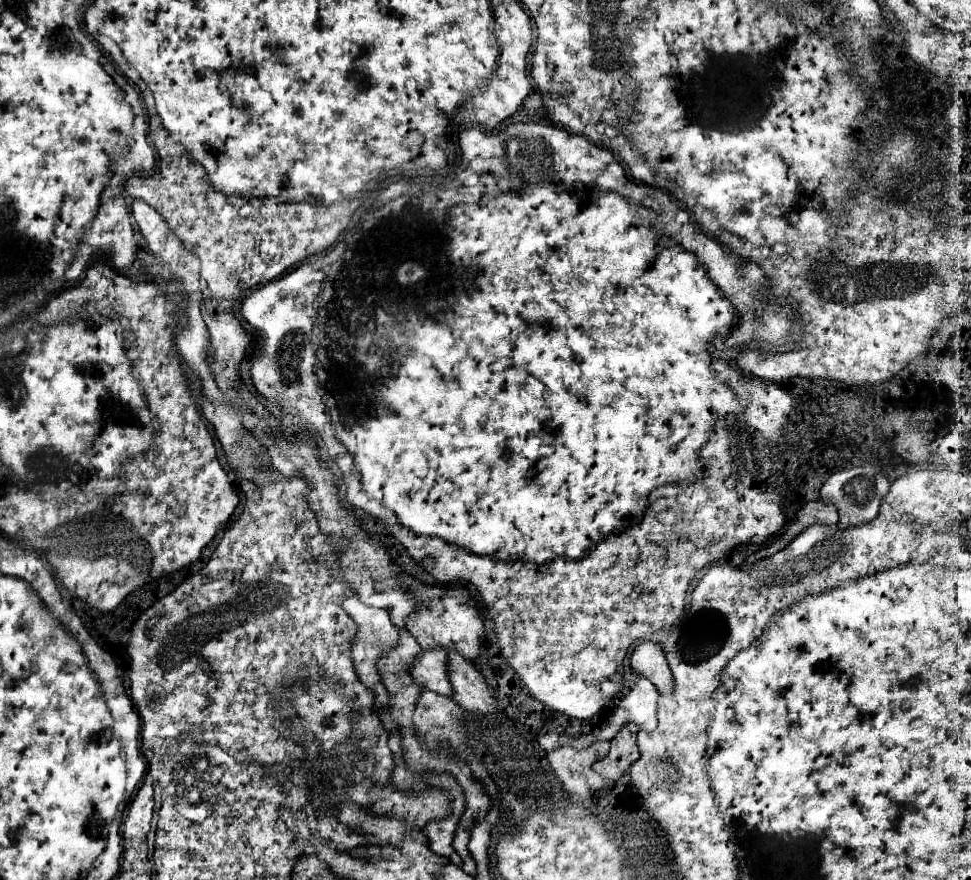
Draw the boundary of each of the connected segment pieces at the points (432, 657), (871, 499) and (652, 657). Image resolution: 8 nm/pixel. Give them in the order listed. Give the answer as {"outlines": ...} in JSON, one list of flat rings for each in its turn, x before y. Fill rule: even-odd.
{"outlines":[[[445,649,423,651,419,661,415,661,411,673,417,685,423,685,425,689,431,689,439,695,451,697,451,683,447,681,447,651]],[[871,465,867,467,851,467,851,469,843,469,835,475,831,475,825,485,821,487,821,499,825,503,833,503,839,511,839,523,837,527,847,529,847,527,855,527,855,525,863,525,867,521,873,521,879,513,879,505,883,501,883,497,889,491,889,481]],[[653,641,639,643,630,657,630,665,633,671,647,677,661,693,671,693,673,675,665,657,665,651,657,643]]]}

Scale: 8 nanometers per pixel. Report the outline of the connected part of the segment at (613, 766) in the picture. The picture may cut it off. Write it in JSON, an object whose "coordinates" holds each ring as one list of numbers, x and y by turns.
{"coordinates":[[633,723,625,725,617,737,611,741,611,749,607,753,607,757,603,761,597,761,593,765,593,769,611,781,621,779,629,767,641,757,639,749,637,749,637,727]]}

